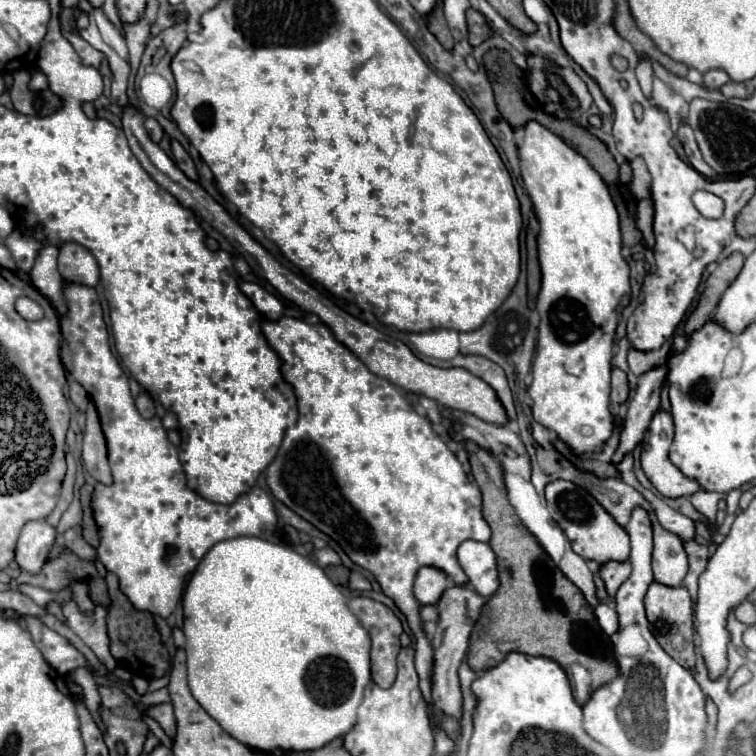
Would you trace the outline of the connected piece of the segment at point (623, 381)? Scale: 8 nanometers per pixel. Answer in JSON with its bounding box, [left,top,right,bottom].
[610,367,628,403]

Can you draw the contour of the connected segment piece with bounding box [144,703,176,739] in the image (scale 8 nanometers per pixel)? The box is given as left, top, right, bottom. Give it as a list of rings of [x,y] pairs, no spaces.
[[[170,703],[150,705],[150,707],[146,707],[144,715],[156,719],[162,725],[162,729],[166,731],[166,735],[174,739],[174,735],[176,735],[176,717],[174,717],[174,709],[172,709]]]

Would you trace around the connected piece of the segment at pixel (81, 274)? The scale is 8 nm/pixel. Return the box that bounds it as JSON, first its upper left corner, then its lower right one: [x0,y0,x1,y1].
[58,243,100,287]

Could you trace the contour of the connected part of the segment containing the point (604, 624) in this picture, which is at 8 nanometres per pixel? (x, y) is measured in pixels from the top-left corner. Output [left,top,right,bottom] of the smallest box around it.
[594,603,618,635]

